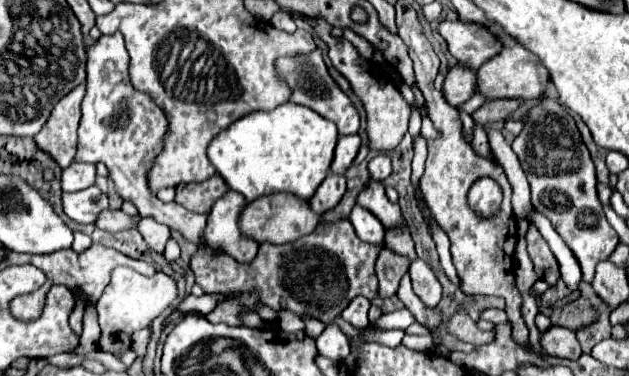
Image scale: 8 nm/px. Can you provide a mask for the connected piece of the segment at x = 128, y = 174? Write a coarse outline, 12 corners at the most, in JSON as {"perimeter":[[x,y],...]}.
{"perimeter":[[120,32],[88,56],[76,162],[198,248],[204,214],[148,192],[168,126],[128,82]]}

